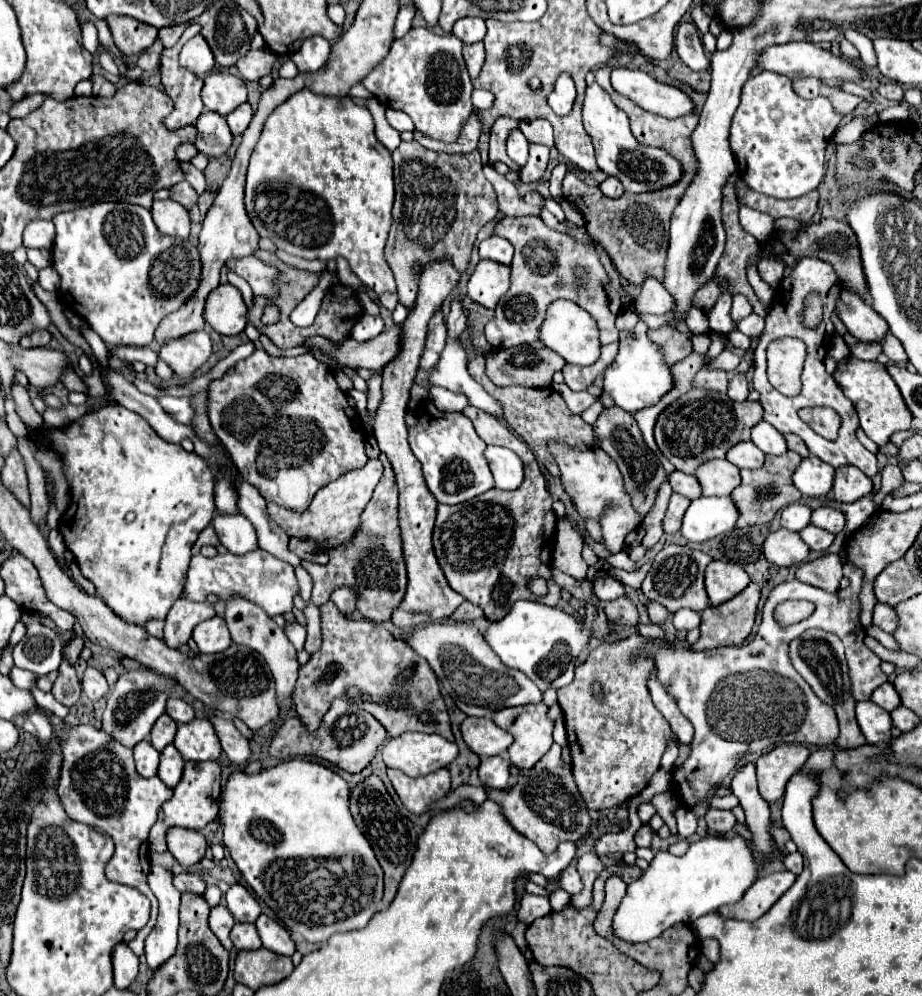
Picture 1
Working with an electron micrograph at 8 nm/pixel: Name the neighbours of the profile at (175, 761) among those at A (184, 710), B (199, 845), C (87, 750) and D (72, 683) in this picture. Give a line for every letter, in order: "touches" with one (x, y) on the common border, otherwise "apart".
A: apart
B: apart
C: touches (163, 782)
D: apart

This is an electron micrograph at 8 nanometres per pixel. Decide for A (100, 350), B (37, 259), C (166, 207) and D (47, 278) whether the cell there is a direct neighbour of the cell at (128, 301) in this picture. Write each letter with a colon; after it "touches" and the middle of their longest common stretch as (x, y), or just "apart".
A: touches (98, 335)
B: touches (51, 257)
C: touches (160, 231)
D: touches (59, 277)

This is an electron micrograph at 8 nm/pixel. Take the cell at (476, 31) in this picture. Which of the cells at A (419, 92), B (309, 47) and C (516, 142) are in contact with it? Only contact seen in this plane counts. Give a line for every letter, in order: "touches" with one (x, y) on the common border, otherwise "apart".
A: touches (458, 38)
B: apart
C: apart

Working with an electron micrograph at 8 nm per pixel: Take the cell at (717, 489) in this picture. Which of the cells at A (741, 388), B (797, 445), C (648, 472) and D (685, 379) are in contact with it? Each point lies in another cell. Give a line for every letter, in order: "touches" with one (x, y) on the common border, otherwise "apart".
A: apart
B: apart
C: apart
D: touches (706, 461)

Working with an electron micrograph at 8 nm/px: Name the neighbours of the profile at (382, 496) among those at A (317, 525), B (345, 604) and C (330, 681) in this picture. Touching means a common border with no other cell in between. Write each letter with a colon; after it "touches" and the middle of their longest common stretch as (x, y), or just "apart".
A: touches (364, 509)
B: touches (347, 586)
C: touches (372, 621)

